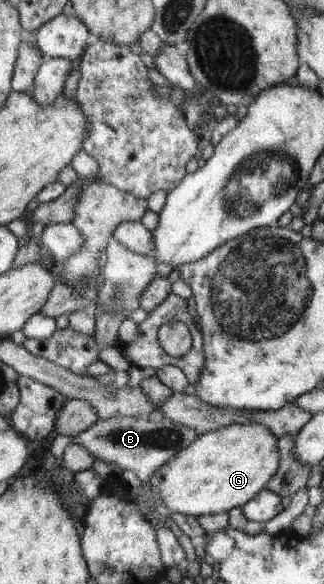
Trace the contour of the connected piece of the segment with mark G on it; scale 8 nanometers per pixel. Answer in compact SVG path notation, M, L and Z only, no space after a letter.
M262 424L217 427L197 438L151 476L150 496L159 497L170 514L200 517L243 507L268 485L279 468L278 438Z

